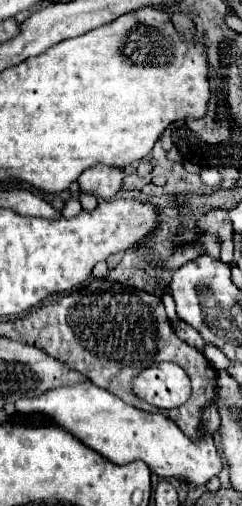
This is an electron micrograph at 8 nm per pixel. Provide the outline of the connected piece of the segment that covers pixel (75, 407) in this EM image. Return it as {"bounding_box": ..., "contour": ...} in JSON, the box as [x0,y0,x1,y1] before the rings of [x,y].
{"bounding_box":[16,381,220,485],"contour":[[[92,381],[54,387],[52,391],[44,391],[44,395],[38,395],[36,399],[20,399],[20,401],[16,401],[16,411],[18,413],[44,413],[44,415],[50,415],[56,421],[56,425],[60,425],[70,435],[74,435],[78,441],[82,441],[86,447],[90,447],[92,451],[96,449],[102,457],[106,457],[108,461],[112,461],[116,465],[124,465],[128,461],[138,461],[140,459],[158,477],[186,479],[190,485],[202,485],[202,483],[210,481],[214,475],[220,473],[220,457],[216,453],[212,435],[206,433],[206,437],[202,435],[202,439],[198,439],[194,443],[192,439],[188,439],[178,429],[178,425],[172,419],[164,417],[162,413],[148,413],[148,411],[136,409],[136,407],[124,403],[120,397],[112,395],[110,391],[104,391],[104,389],[96,387]]]}

